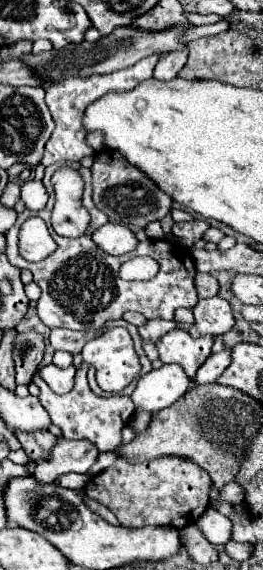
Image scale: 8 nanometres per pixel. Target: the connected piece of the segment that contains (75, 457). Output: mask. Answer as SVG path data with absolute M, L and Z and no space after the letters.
M58 439L58 445L50 457L50 461L40 461L36 471L38 481L52 483L56 477L64 473L86 473L98 459L100 451L90 441L70 441Z

